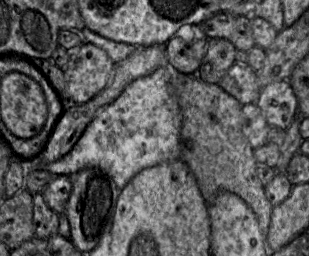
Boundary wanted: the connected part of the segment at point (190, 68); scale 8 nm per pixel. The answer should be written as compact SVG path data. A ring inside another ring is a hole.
M200 25L182 27L165 44L170 68L182 74L195 75L206 54L208 39Z

